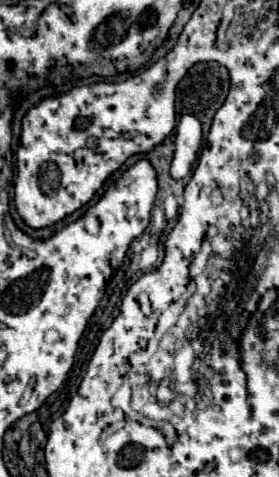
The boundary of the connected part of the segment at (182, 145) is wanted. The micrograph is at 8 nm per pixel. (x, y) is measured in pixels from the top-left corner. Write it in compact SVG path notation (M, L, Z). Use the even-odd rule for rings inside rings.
M187 114L181 116L177 128L177 140L175 140L175 156L171 162L171 176L173 178L185 178L191 170L191 164L197 158L199 146L201 146L201 124L195 116Z

